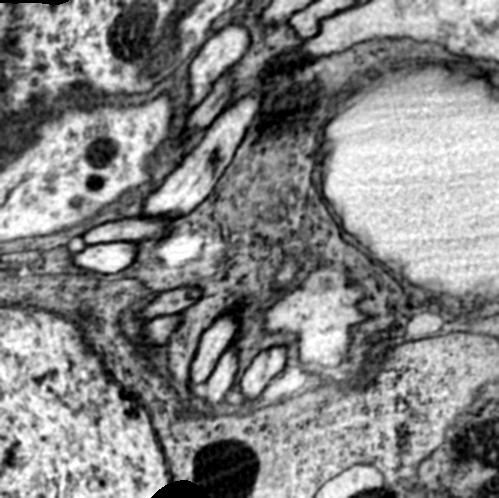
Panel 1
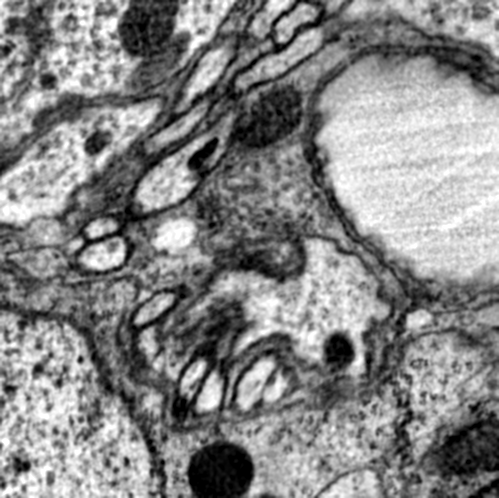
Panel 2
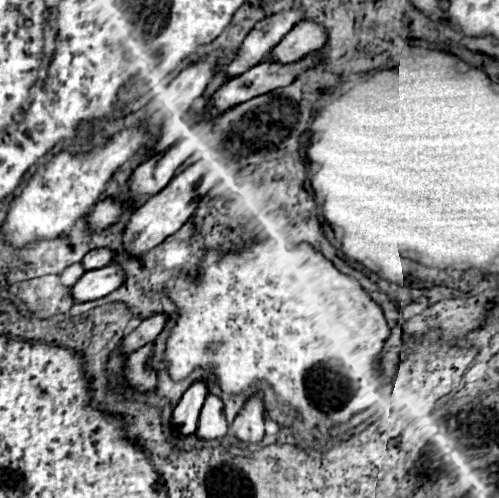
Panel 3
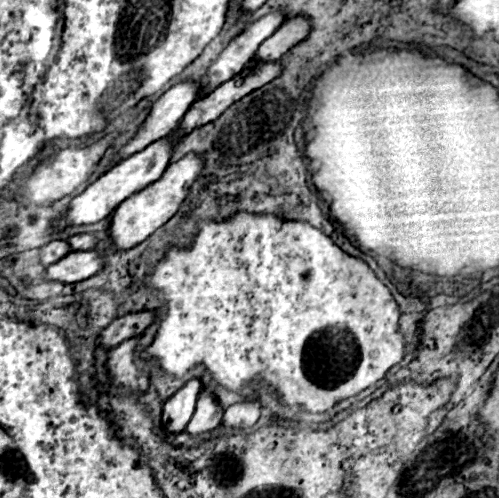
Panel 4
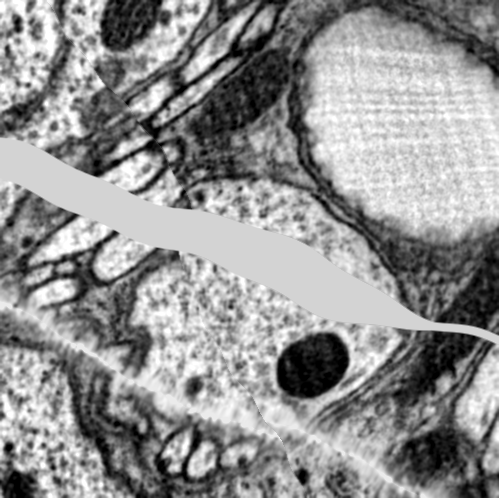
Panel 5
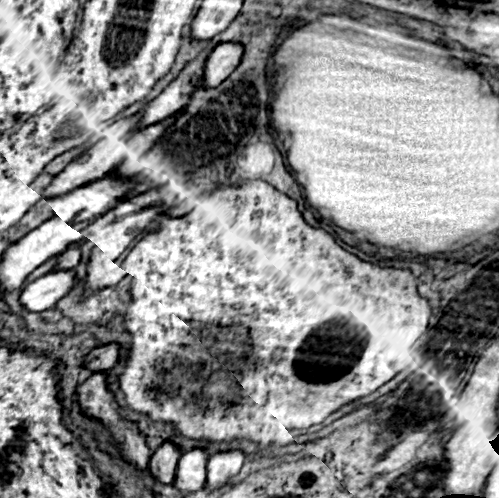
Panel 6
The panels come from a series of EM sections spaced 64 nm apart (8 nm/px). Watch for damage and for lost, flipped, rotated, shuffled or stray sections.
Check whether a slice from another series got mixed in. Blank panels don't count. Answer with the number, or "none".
none

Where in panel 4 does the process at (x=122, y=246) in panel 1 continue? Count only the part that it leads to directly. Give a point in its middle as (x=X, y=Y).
(x=79, y=266)

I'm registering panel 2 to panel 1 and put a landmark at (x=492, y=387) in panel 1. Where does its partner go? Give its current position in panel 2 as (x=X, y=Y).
(x=493, y=384)

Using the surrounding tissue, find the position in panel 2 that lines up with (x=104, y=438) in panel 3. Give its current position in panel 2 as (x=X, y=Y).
(x=105, y=426)

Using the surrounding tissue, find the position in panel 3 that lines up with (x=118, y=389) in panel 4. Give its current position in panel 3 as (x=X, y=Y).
(x=120, y=404)

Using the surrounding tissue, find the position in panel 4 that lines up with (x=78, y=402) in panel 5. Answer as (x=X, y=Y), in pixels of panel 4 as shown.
(x=71, y=379)

